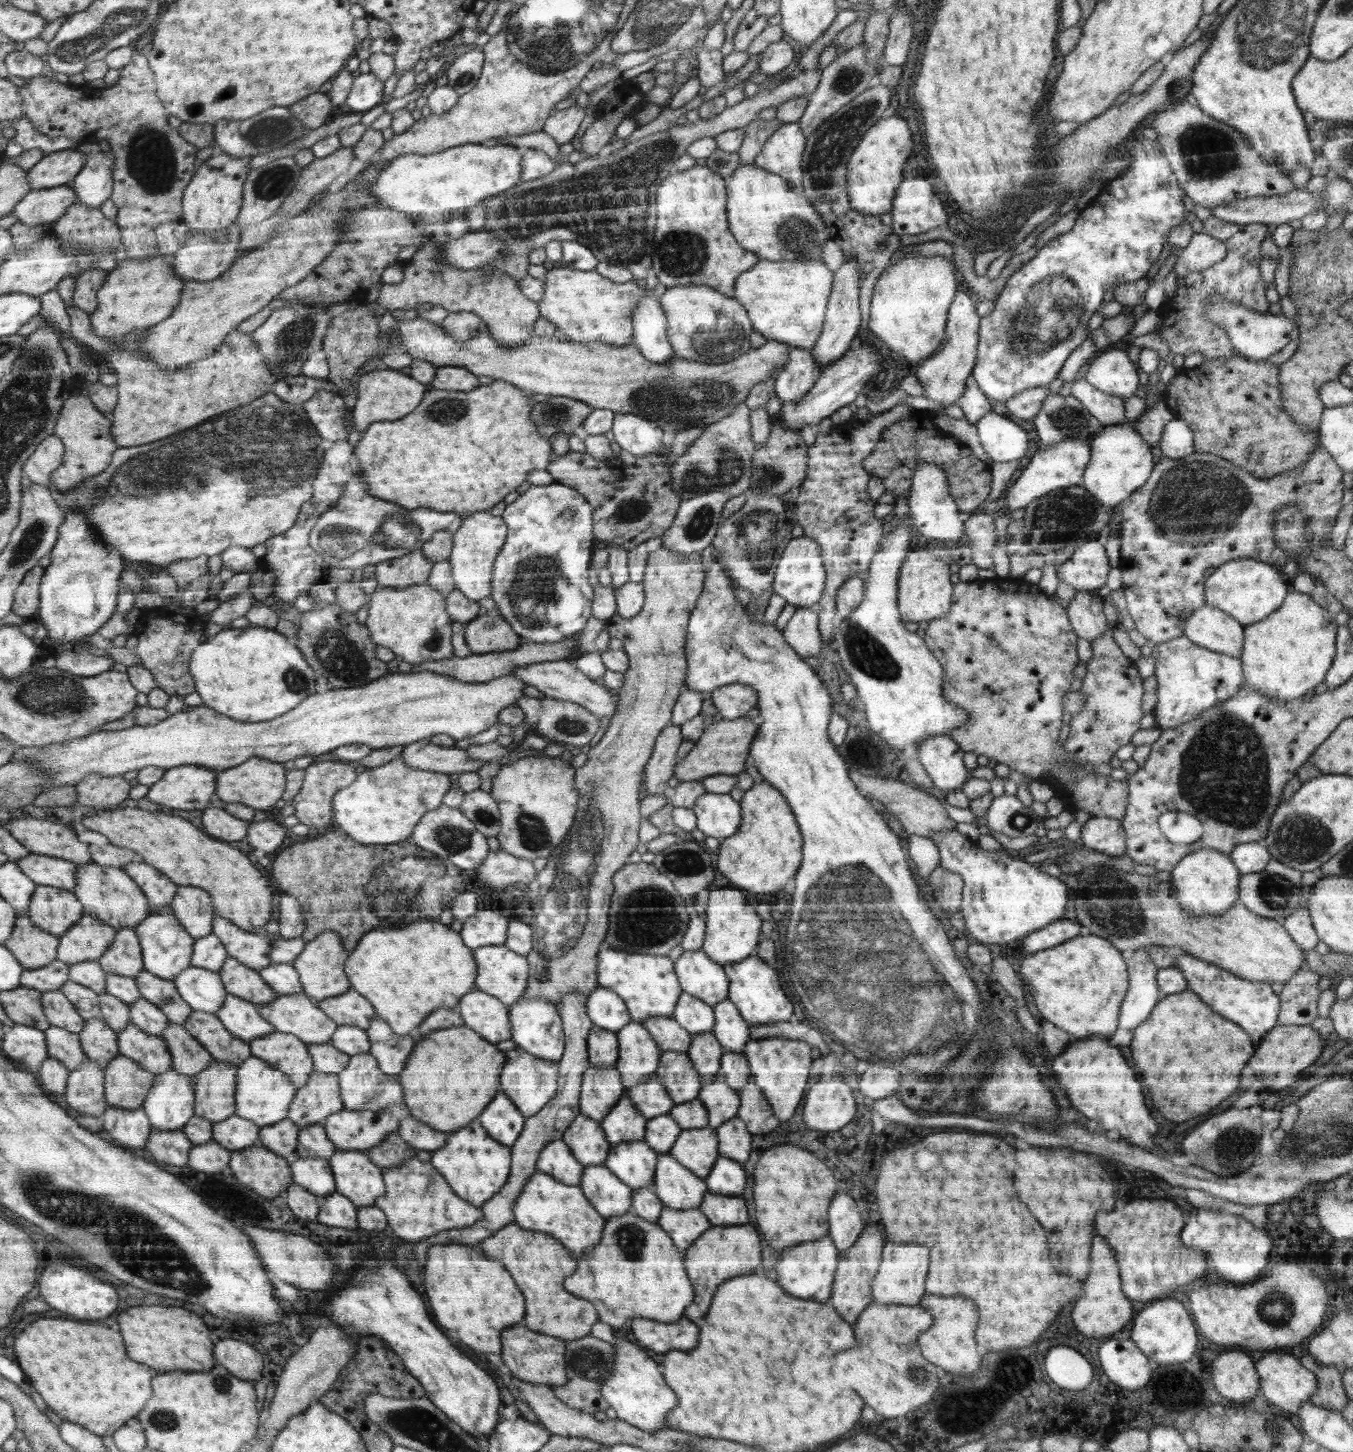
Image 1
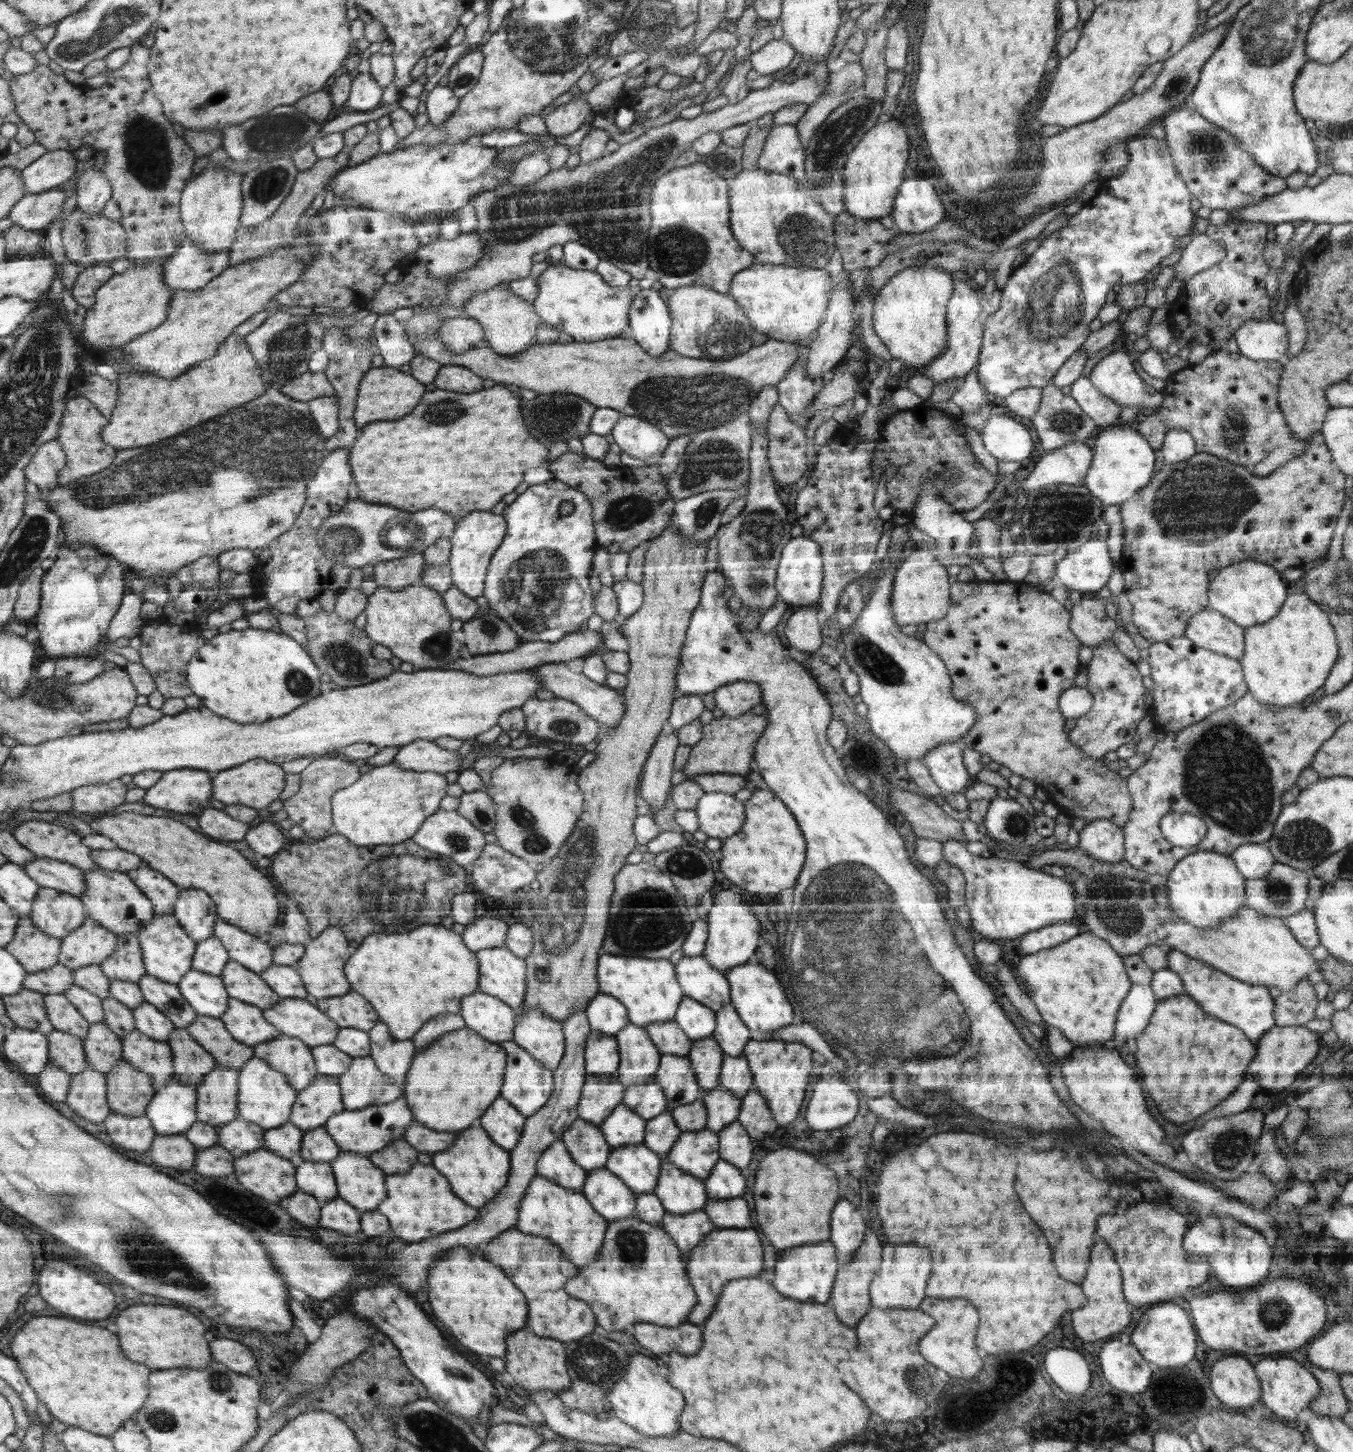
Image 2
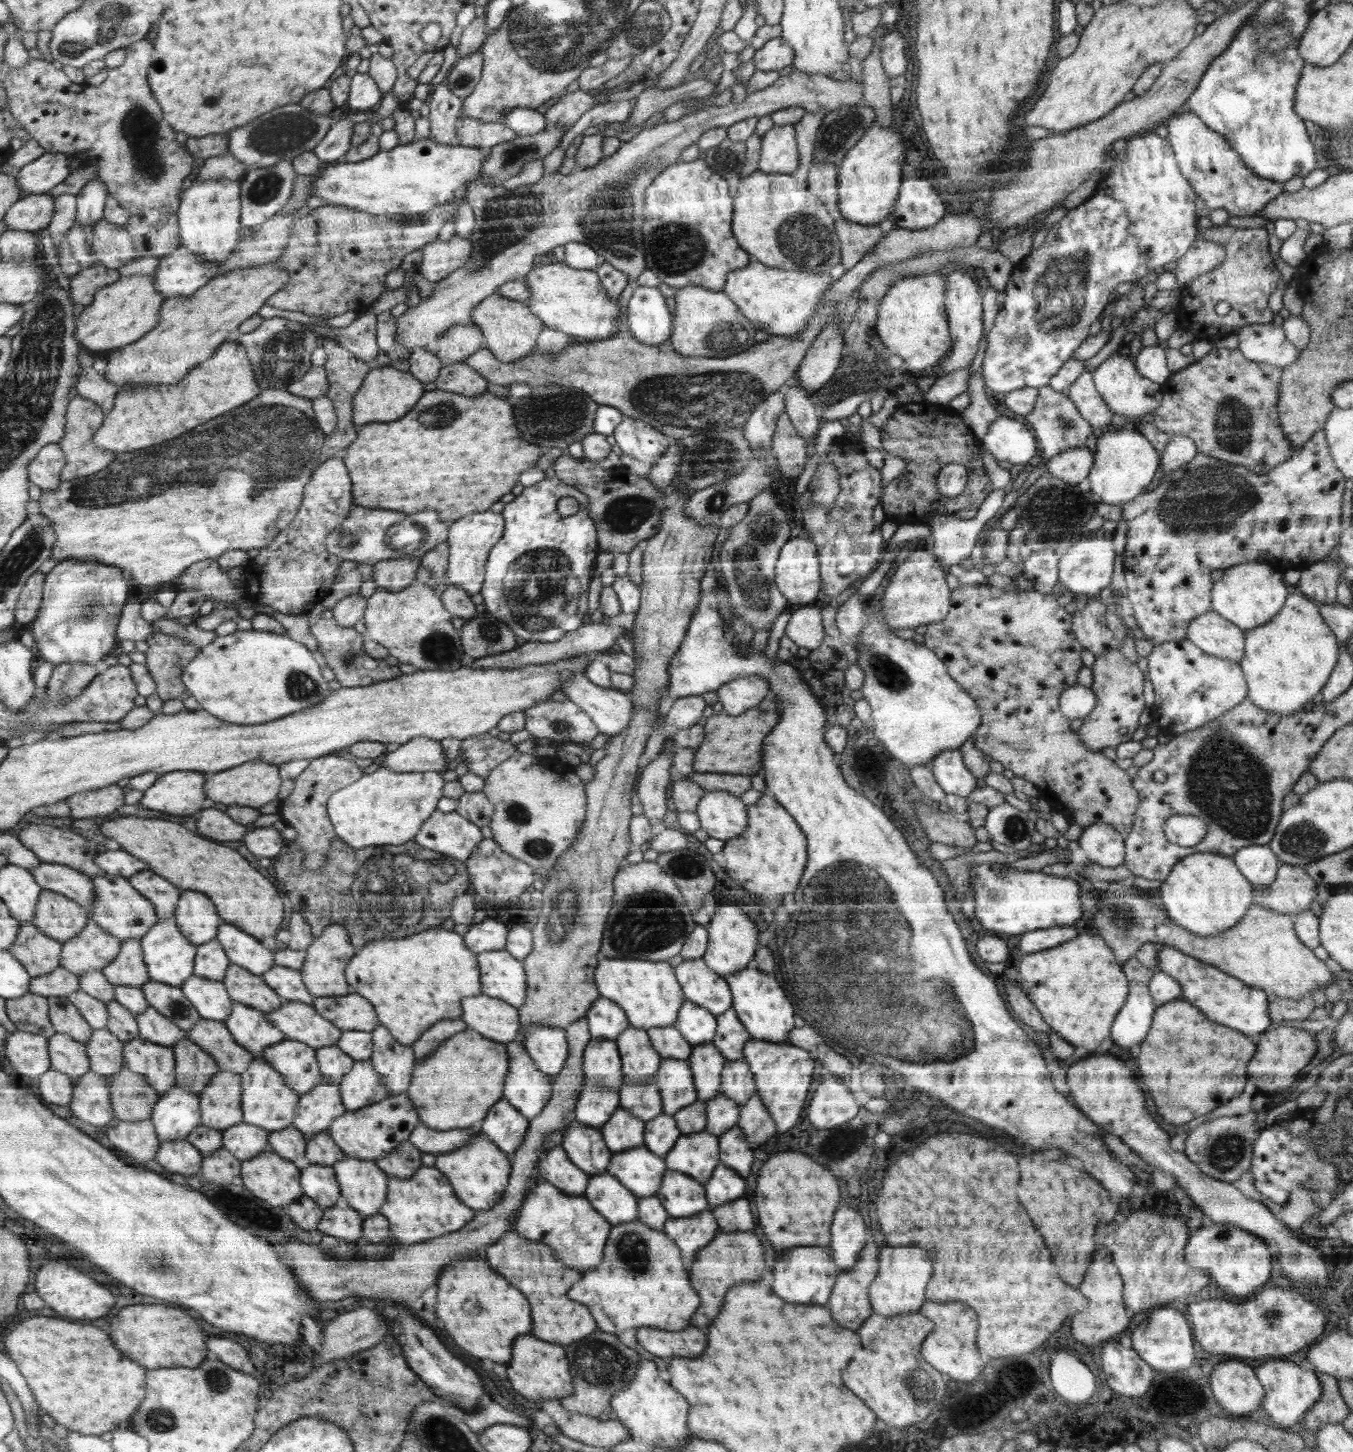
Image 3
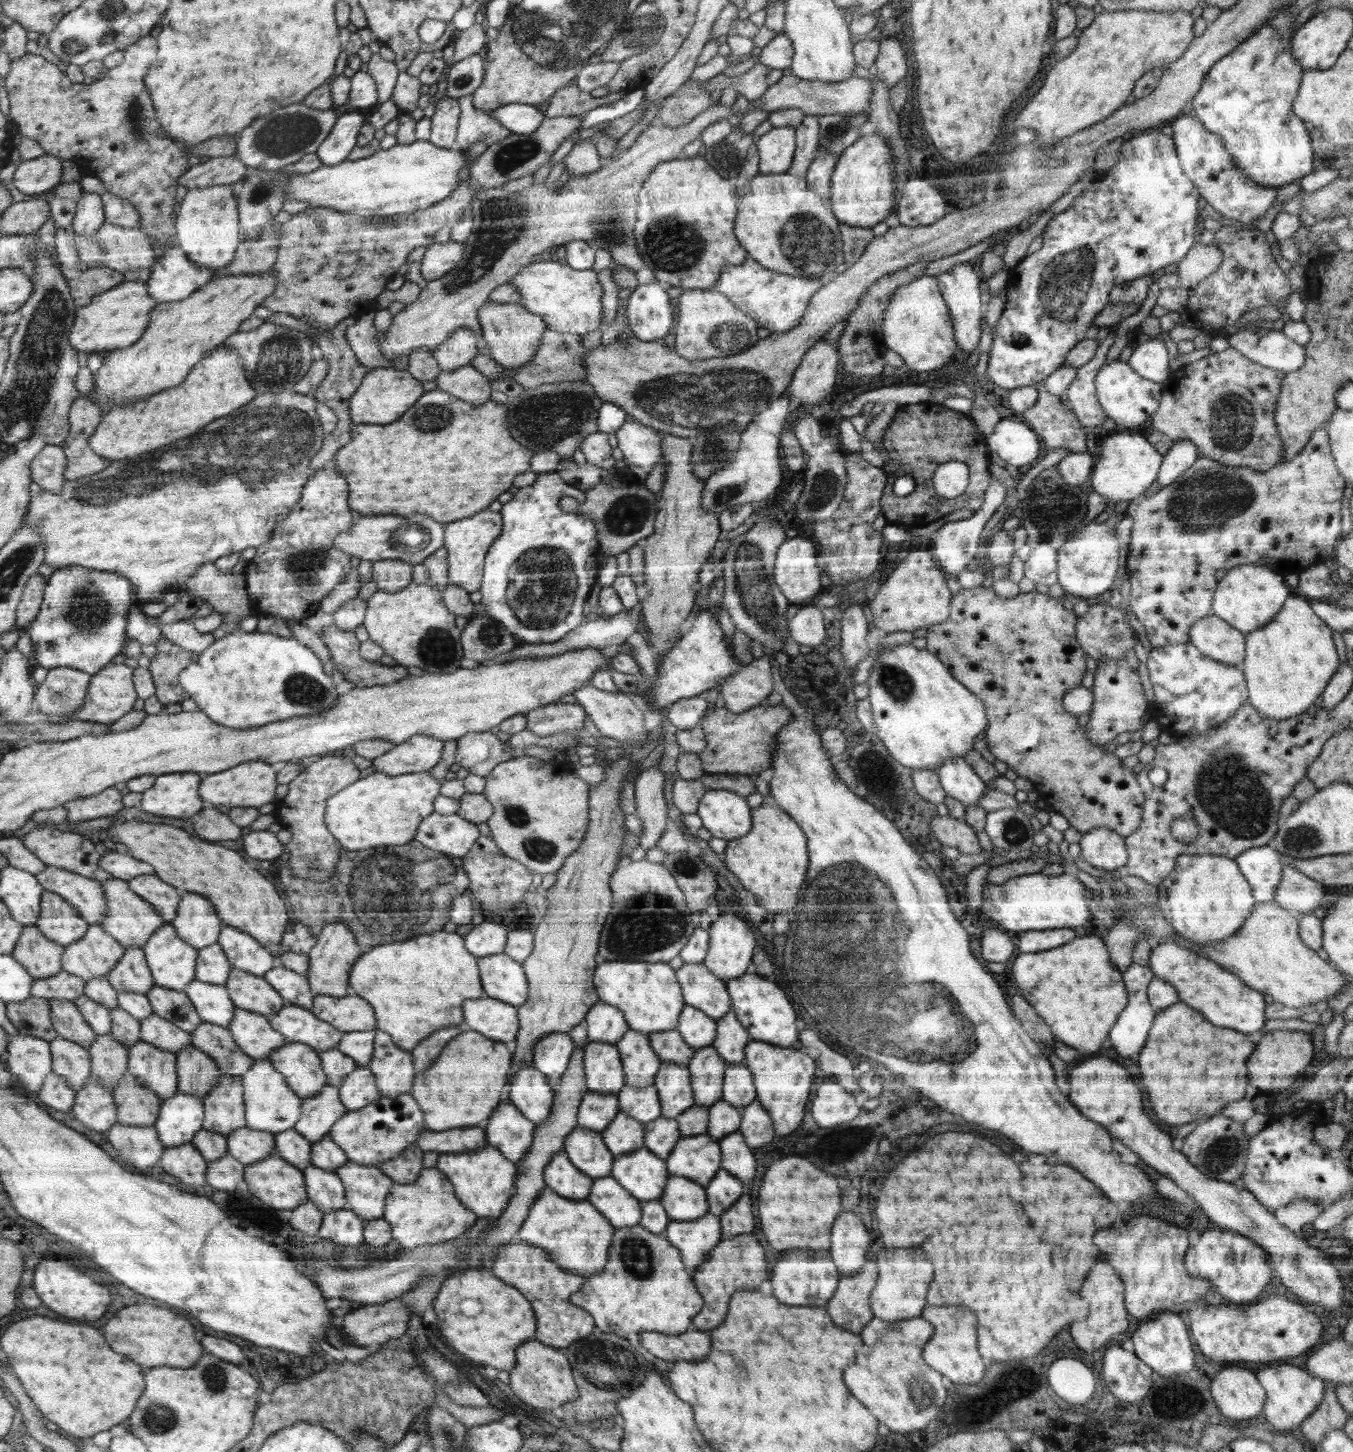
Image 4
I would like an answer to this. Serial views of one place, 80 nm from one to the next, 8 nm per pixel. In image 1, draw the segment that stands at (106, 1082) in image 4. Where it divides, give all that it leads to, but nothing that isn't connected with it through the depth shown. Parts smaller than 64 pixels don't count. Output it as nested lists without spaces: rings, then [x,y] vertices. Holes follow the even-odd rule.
[[[102,1018],[87,1019],[79,1038],[87,1059],[106,1066],[118,1056],[118,1032],[113,1031]]]

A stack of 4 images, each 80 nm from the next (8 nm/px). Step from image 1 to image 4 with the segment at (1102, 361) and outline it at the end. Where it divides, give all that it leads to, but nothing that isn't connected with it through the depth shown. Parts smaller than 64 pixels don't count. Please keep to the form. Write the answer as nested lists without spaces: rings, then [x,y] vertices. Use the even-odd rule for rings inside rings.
[[[1120,359],[1104,363],[1097,372],[1095,380],[1097,398],[1104,414],[1110,420],[1114,420],[1114,424],[1121,431],[1130,430],[1128,426],[1134,426],[1138,430],[1138,426],[1145,428],[1149,425],[1151,418],[1159,408],[1160,400],[1162,400],[1163,383],[1142,378],[1128,362],[1120,361]]]

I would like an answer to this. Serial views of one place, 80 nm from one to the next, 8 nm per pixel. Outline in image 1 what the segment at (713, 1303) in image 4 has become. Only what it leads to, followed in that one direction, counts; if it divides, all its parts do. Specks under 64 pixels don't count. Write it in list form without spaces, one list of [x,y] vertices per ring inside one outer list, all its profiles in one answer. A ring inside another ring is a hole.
[[[750,1224],[712,1226],[708,1234],[692,1246],[692,1250],[683,1251],[688,1258],[688,1274],[692,1274],[692,1282],[696,1282],[696,1302],[688,1306],[688,1318],[696,1320],[708,1312],[712,1296],[716,1288],[724,1282],[740,1274],[752,1274],[752,1270],[762,1262],[760,1256],[760,1236]]]

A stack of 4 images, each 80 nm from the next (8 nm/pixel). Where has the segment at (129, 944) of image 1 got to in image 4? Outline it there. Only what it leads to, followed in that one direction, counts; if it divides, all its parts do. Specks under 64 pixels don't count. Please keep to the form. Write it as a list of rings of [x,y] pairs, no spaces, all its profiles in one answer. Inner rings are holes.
[[[139,946],[125,947],[122,958],[105,977],[118,993],[146,994],[154,986],[154,976],[147,965],[146,952]]]

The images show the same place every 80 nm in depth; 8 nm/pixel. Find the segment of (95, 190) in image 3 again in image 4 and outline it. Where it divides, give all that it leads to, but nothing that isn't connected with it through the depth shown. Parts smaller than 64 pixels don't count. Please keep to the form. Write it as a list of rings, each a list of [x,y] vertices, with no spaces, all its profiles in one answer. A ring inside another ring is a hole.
[[[86,192],[84,197],[77,200],[76,213],[71,226],[73,231],[76,235],[87,237],[94,234],[104,222],[105,212],[101,197],[94,192]]]

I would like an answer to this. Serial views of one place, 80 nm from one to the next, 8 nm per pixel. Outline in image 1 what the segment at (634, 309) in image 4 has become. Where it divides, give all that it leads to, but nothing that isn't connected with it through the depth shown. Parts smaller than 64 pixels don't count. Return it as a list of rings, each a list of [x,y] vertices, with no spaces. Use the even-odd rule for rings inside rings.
[[[651,292],[635,308],[632,343],[652,362],[666,364],[675,356],[667,337],[665,314],[659,305],[659,298]]]

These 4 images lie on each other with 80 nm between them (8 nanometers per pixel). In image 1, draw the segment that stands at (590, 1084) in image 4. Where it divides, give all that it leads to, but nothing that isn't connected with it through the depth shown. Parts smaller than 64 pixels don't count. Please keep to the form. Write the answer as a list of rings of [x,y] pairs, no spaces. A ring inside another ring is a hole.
[[[593,1026],[587,1038],[590,1066],[611,1069],[619,1060],[619,1041],[616,1031]]]

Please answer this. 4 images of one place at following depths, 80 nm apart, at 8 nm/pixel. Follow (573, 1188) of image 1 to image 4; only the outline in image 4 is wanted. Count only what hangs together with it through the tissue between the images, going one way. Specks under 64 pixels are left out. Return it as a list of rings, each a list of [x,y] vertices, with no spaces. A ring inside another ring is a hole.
[[[547,1187],[531,1206],[518,1232],[518,1240],[542,1247],[560,1268],[586,1278],[602,1272],[615,1229],[614,1224],[587,1199],[564,1198]]]

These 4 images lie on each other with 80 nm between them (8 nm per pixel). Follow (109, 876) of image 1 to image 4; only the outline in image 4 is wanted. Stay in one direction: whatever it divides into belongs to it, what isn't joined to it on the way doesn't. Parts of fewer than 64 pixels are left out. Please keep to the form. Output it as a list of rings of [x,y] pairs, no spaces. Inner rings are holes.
[[[113,878],[104,882],[103,888],[107,892],[108,908],[106,916],[99,922],[100,927],[124,947],[144,948],[148,940],[152,938],[152,934],[156,934],[156,930],[160,930],[167,920],[155,910],[150,902],[136,895],[126,881]]]

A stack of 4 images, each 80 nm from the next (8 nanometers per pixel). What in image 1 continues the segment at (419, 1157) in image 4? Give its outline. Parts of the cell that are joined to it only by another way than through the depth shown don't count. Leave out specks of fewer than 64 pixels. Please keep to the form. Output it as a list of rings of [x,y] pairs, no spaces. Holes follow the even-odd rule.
[[[394,1132],[382,1144],[364,1153],[376,1166],[392,1169],[406,1164],[415,1156],[416,1150],[398,1132]]]

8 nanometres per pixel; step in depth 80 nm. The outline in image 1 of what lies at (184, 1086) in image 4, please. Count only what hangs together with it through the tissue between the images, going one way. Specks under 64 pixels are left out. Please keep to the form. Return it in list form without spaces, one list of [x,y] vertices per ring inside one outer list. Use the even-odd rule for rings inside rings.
[[[170,1022],[161,1036],[169,1047],[173,1068],[191,1077],[202,1073],[214,1060],[214,1056],[192,1035],[185,1026]]]

